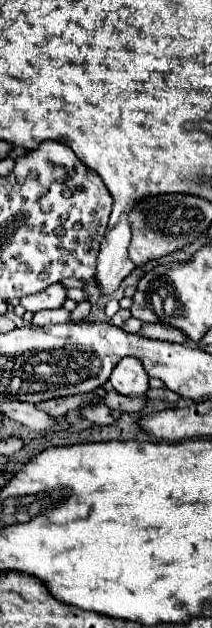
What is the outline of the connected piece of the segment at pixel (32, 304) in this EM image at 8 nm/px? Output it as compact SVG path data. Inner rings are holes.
M53 285L49 289L45 289L45 293L23 297L21 305L25 307L25 311L37 313L43 309L61 309L65 299L67 299L67 289L63 285Z

